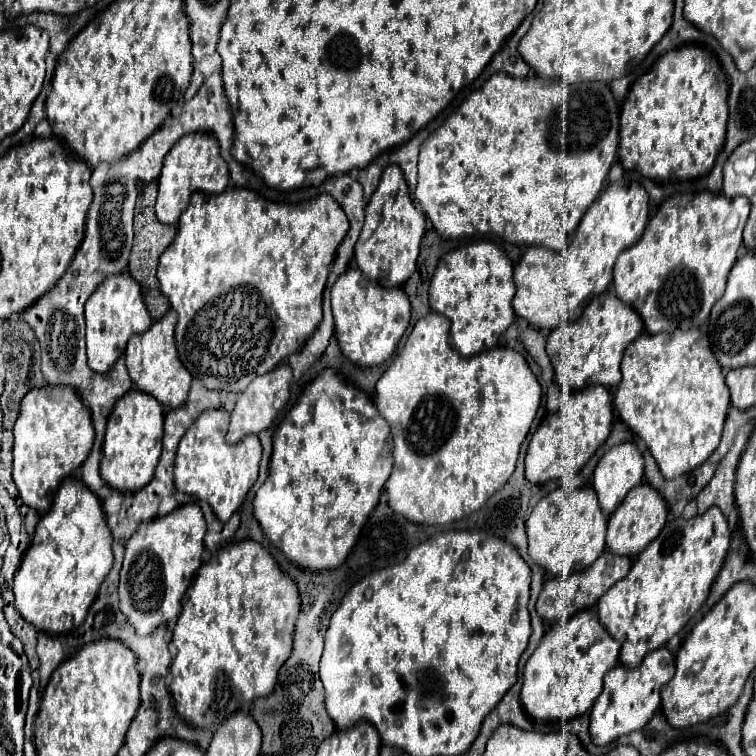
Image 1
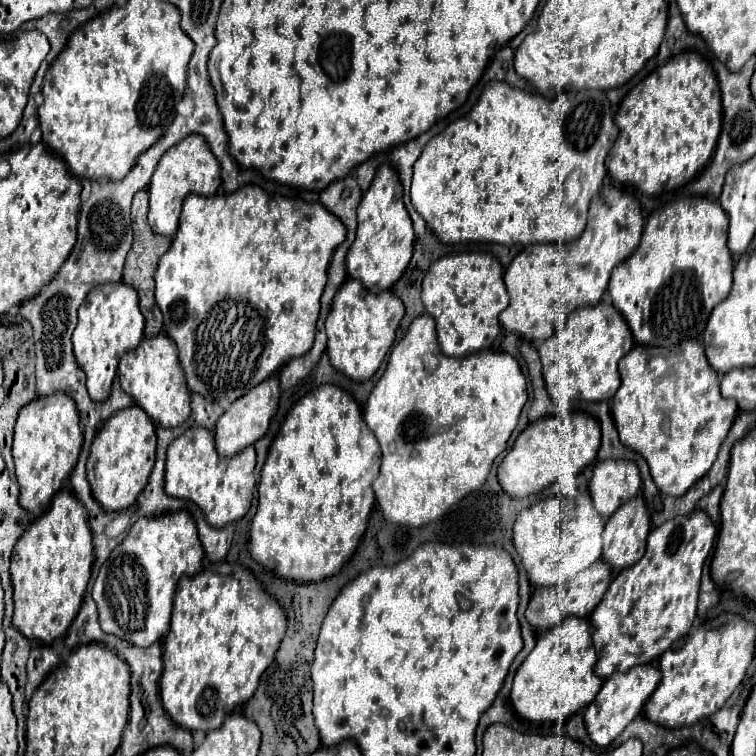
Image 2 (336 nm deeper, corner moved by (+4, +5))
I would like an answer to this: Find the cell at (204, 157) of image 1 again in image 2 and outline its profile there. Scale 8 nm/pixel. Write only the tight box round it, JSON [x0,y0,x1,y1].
[148,136,220,238]

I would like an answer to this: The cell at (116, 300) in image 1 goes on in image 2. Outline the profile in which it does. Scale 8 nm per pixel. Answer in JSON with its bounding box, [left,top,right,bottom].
[72,282,144,402]

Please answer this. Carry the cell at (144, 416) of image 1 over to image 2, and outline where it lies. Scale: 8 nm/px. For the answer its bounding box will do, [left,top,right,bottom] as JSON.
[86,406,156,512]

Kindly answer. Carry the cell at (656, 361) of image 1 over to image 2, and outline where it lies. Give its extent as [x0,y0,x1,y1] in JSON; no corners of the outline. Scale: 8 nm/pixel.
[612,340,738,496]

